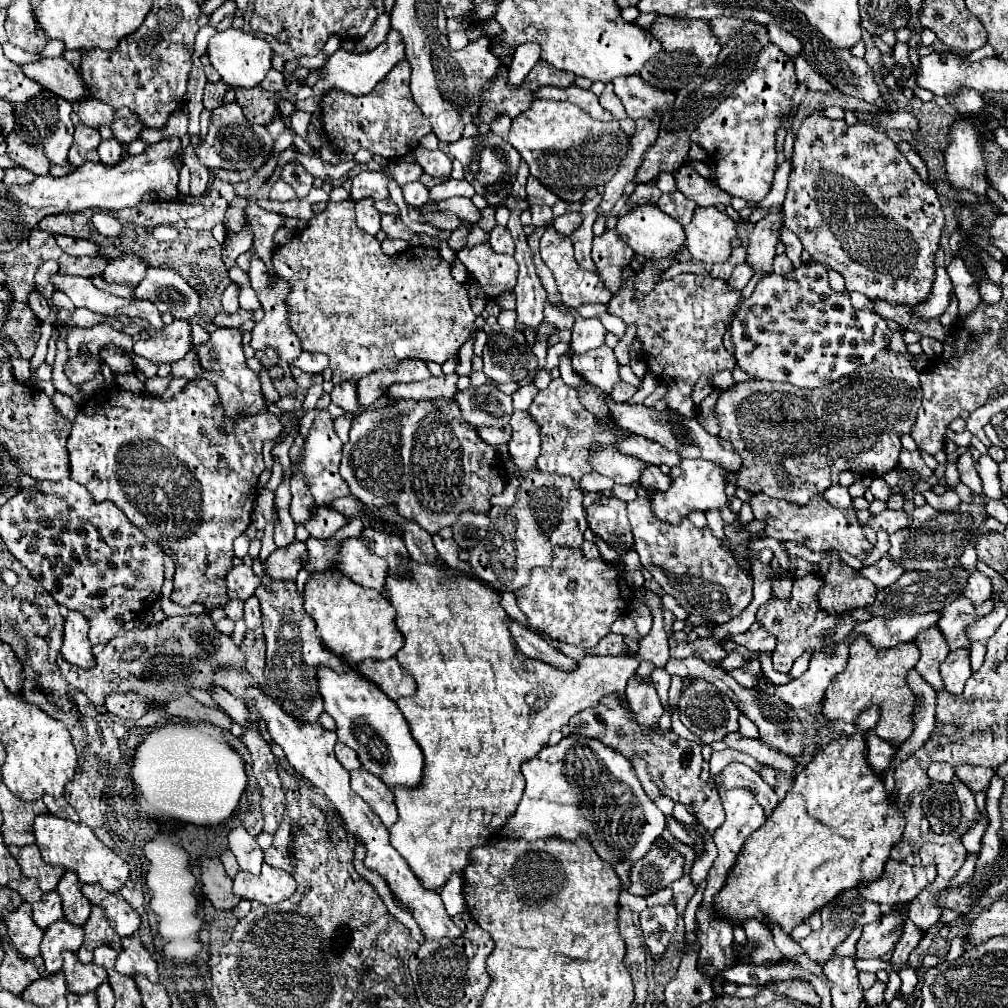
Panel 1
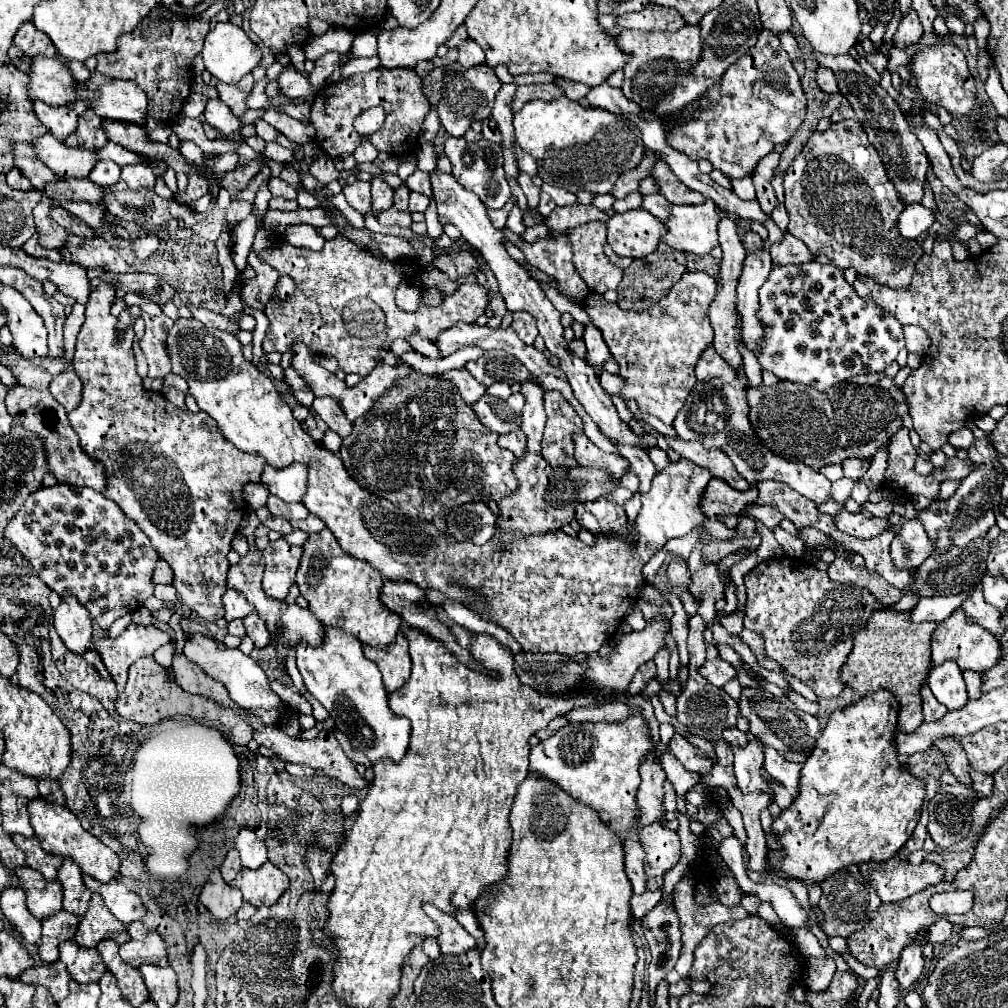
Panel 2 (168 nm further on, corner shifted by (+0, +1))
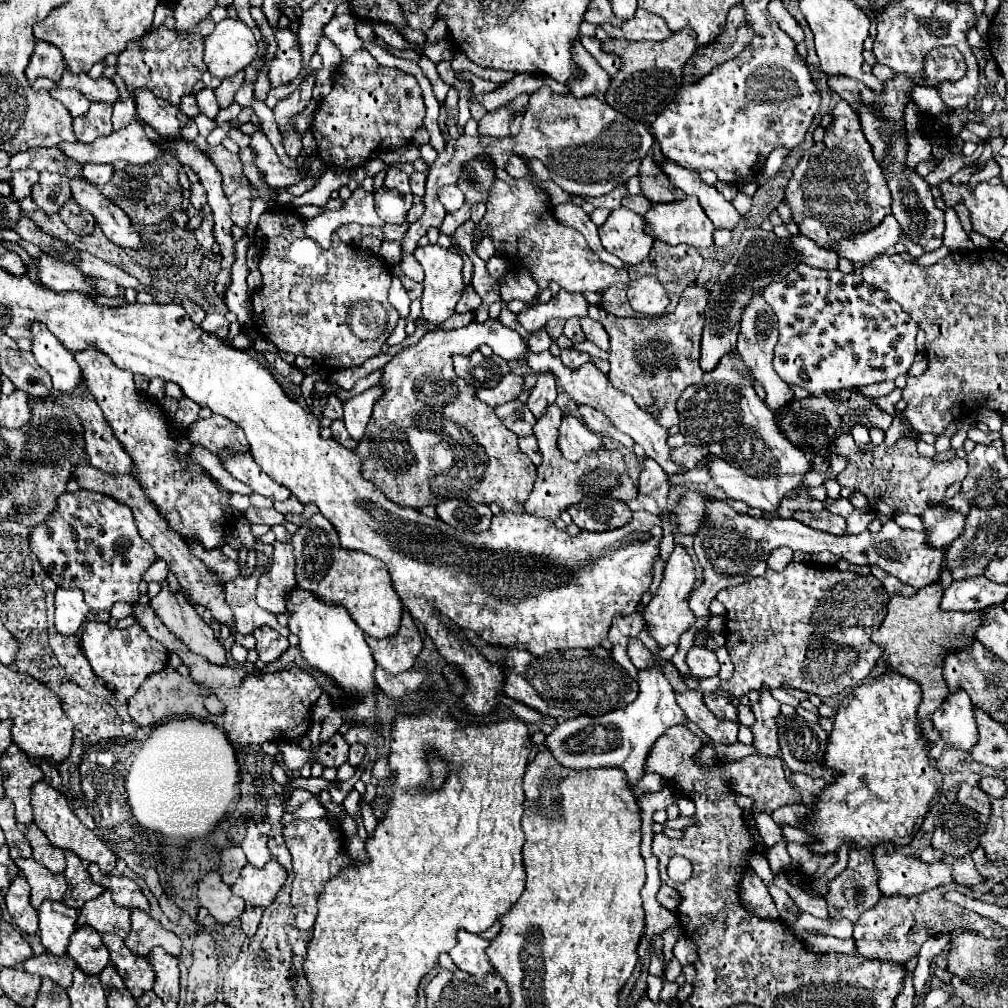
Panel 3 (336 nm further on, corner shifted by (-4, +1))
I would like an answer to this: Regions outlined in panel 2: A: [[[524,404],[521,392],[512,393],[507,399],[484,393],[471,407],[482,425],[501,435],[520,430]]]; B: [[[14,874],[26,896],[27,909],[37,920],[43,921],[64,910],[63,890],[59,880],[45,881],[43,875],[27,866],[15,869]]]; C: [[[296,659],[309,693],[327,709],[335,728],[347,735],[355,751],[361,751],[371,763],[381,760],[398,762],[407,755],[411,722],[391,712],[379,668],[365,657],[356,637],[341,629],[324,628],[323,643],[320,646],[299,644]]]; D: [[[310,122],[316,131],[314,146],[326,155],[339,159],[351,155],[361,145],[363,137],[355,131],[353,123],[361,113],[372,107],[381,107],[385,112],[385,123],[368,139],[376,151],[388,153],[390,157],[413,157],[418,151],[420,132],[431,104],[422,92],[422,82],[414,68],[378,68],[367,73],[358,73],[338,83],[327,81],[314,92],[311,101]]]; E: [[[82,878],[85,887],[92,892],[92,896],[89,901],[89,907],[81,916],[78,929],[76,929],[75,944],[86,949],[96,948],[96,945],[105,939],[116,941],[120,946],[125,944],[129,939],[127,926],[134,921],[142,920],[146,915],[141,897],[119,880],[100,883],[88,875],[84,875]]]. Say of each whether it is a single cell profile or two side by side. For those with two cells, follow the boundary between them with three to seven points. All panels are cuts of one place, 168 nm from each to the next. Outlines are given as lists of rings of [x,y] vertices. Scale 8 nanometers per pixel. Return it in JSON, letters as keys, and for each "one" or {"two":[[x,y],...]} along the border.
{"A":"one","B":"one","C":"one","D":"one","E":{"two":[[92,893],[96,892],[106,907],[126,926]]}}

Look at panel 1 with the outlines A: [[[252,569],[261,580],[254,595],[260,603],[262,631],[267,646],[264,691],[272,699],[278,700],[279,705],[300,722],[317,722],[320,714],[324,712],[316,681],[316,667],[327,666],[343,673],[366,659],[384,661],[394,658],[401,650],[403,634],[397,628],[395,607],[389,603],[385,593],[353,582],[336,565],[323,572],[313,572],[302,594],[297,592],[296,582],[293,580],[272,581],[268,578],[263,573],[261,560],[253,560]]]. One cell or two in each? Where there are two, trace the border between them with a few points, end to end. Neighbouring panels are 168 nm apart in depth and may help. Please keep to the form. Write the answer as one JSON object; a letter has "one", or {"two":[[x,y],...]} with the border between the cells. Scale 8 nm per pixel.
{"A":{"two":[[302,594],[304,611],[314,622],[317,637],[331,652],[337,653],[351,665]]}}

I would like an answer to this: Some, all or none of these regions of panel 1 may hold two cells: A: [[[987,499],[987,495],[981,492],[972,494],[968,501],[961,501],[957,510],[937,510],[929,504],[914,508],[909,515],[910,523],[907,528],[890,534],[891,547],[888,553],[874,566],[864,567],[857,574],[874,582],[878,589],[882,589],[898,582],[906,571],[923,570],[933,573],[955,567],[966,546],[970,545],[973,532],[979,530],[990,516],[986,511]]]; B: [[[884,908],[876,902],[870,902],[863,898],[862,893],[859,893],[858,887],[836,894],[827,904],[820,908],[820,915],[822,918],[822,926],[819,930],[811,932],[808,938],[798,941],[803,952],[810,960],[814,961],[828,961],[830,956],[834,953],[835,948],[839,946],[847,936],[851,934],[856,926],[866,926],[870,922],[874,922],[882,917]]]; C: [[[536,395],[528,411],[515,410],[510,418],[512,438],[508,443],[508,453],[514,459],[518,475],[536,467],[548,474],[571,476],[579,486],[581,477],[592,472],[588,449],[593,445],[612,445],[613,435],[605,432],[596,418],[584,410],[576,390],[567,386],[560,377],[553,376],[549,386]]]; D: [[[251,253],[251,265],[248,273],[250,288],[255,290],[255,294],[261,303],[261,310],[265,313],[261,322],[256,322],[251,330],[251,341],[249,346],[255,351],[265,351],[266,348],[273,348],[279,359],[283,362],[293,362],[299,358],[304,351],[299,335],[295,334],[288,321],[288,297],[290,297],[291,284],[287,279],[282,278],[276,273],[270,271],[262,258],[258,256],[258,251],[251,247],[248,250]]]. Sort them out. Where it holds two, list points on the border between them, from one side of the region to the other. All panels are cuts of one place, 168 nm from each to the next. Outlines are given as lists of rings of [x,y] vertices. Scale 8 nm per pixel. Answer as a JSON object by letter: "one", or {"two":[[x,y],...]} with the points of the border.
{"A":{"two":[[888,553],[897,562],[906,570]]},"B":"one","C":{"two":[[528,411],[539,426],[541,445],[536,458],[536,466]]},"D":"one"}

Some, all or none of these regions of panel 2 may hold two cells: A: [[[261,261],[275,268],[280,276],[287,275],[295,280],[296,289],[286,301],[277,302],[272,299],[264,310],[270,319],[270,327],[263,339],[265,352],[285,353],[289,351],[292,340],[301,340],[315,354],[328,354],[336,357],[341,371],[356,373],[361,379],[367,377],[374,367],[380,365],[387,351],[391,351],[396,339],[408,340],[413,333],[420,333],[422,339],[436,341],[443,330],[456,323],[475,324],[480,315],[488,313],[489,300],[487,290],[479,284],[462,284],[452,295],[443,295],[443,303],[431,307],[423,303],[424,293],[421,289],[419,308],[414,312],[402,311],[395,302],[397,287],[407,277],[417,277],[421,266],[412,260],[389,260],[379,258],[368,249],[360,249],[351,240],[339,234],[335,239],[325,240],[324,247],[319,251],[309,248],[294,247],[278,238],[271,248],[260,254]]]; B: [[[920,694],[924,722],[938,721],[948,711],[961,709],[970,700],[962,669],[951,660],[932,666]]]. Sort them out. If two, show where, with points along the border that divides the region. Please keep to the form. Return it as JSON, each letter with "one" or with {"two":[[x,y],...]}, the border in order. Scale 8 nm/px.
{"A":"one","B":{"two":[[925,680],[934,697],[948,710]]}}

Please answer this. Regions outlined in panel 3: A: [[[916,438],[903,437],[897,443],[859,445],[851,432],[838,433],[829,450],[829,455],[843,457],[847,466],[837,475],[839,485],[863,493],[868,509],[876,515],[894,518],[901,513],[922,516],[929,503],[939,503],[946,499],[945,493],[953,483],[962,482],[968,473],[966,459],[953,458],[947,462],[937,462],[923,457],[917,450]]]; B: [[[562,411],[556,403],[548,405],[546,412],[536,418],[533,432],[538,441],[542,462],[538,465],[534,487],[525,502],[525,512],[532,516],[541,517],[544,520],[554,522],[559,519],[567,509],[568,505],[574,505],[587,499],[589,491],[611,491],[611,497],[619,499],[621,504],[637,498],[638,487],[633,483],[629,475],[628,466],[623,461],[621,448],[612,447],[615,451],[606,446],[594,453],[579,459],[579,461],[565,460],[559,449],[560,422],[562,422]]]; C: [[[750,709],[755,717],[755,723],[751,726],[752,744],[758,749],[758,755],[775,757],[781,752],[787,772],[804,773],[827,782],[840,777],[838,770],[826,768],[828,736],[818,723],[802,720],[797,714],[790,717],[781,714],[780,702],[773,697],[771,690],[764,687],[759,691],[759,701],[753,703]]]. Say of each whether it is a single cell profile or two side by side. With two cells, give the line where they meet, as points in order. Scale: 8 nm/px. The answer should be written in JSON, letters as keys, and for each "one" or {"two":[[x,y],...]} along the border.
{"A":"one","B":"one","C":{"two":[[780,713],[776,719],[777,742],[780,751]]}}

